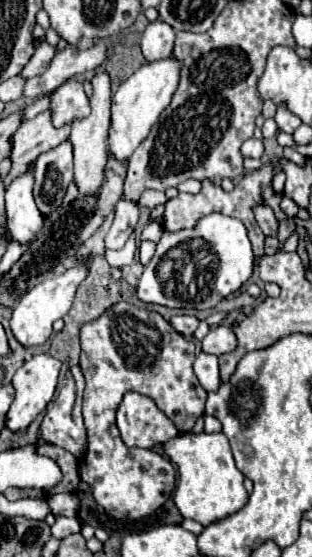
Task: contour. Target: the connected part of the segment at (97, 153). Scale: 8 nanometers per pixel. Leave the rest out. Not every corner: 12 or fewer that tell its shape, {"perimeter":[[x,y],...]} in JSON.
{"perimeter":[[99,72],[91,80],[91,114],[75,120],[79,194],[95,194],[107,164],[111,86]]}

